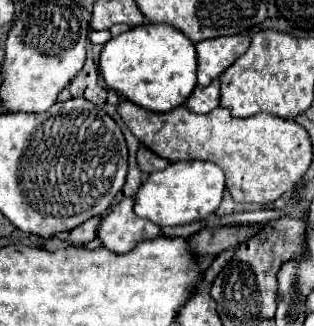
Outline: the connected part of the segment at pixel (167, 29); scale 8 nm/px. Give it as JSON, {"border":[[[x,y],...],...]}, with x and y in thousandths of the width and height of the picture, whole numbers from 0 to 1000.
{"border":[[[449,74],[411,98],[360,110],[322,153],[315,227],[328,233],[347,276],[379,282],[411,313],[475,337],[475,344],[538,344],[564,325],[583,325],[627,264],[627,160],[621,135],[583,110],[564,86],[538,74]]]}

